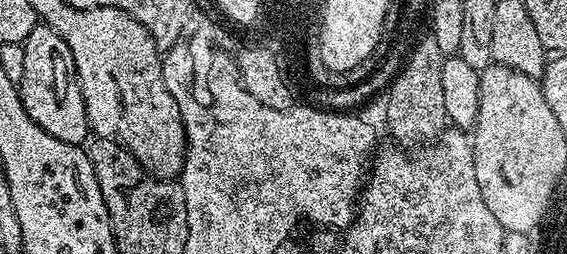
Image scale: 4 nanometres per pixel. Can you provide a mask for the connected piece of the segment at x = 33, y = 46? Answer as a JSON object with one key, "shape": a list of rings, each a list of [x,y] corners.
{"shape":[[[36,24],[35,30],[28,35],[27,40],[23,42],[25,47],[25,71],[21,74],[21,79],[17,83],[19,86],[19,98],[33,123],[41,127],[53,139],[61,139],[61,143],[73,143],[74,145],[83,145],[88,140],[89,130],[87,127],[87,116],[85,115],[85,99],[81,99],[81,87],[75,74],[75,64],[73,63],[73,51],[53,31],[48,25]]]}

